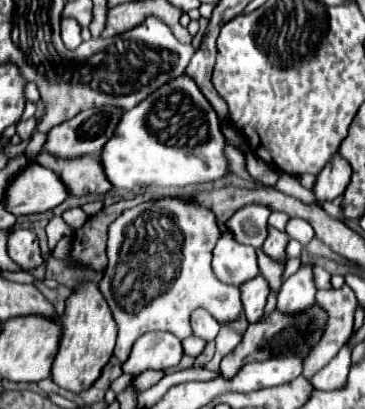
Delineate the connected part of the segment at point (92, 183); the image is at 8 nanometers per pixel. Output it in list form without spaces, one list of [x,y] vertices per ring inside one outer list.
[[[41,151],[37,157],[37,163],[61,175],[71,195],[95,195],[95,193],[103,195],[113,189],[113,185],[109,183],[101,167],[101,159],[95,159],[91,155],[61,159],[57,155]]]

